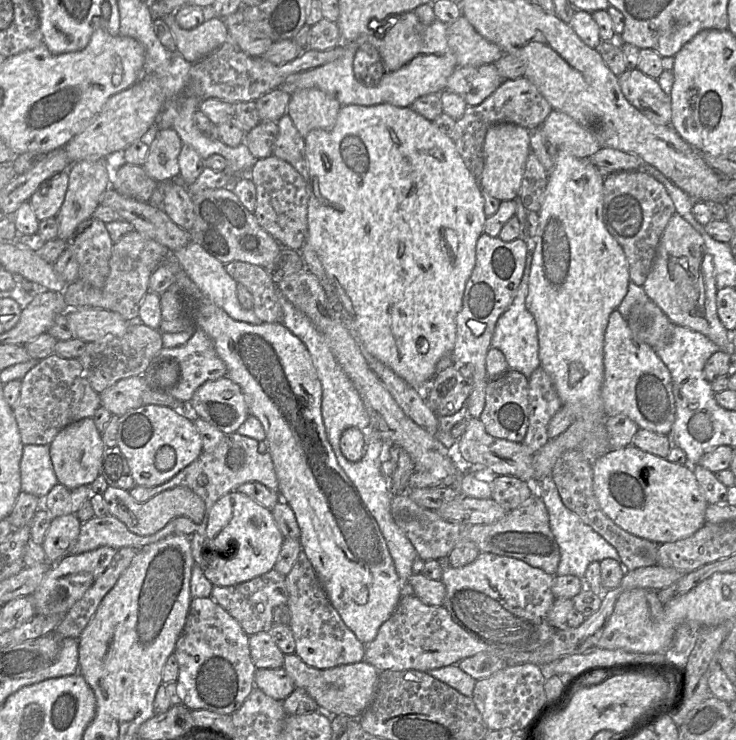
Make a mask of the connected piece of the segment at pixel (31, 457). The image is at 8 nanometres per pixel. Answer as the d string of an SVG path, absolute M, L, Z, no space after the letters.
M24 445L20 461L21 491L40 499L58 483L51 457L50 445Z

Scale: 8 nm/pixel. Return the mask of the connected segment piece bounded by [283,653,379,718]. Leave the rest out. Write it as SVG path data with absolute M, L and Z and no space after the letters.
M295 653L284 655L283 669L295 688L304 689L319 707L335 715L346 715L349 718L359 718L370 705L379 676L379 671L366 661L329 669L316 669L307 665Z

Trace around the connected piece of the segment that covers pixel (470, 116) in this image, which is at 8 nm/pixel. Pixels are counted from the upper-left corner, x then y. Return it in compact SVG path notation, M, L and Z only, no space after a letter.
M527 78L504 80L502 84L481 104L467 106L463 116L456 121L450 138L467 169L479 183L484 167L483 144L488 129L496 124L510 123L529 129L540 126L553 111L548 101Z

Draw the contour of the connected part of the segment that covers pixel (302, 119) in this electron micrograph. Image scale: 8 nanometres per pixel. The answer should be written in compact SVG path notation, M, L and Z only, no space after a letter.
M308 88L291 93L286 114L305 138L311 130L331 130L341 107L335 97L317 88Z

